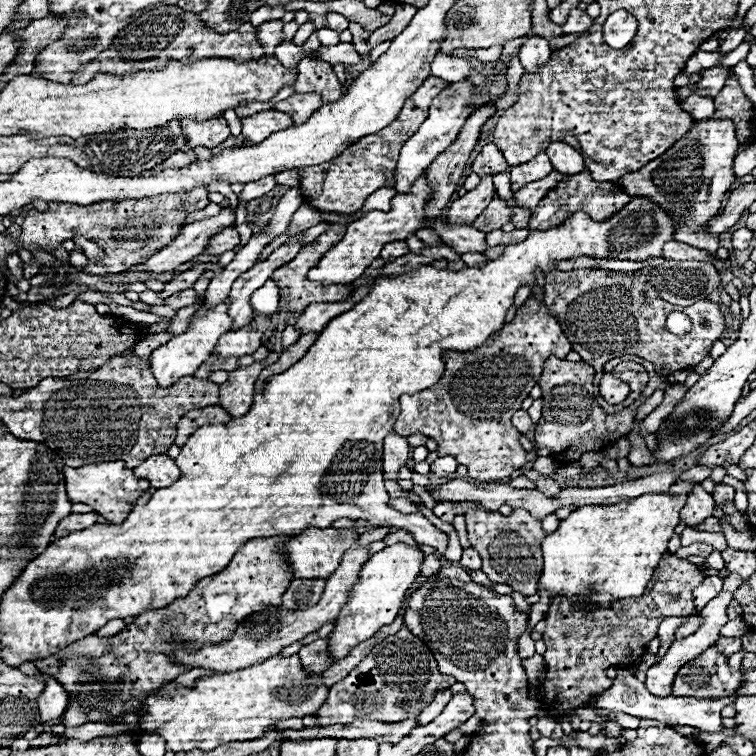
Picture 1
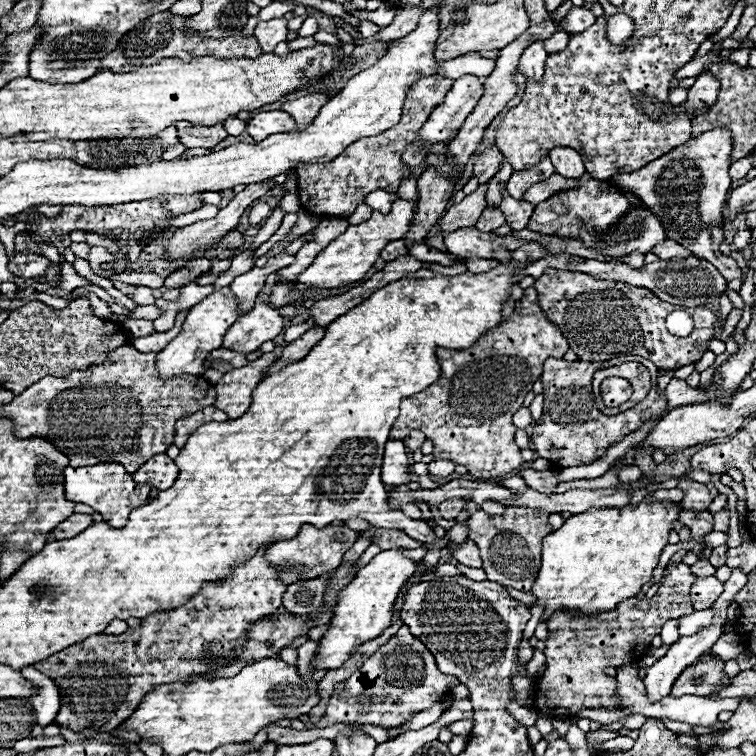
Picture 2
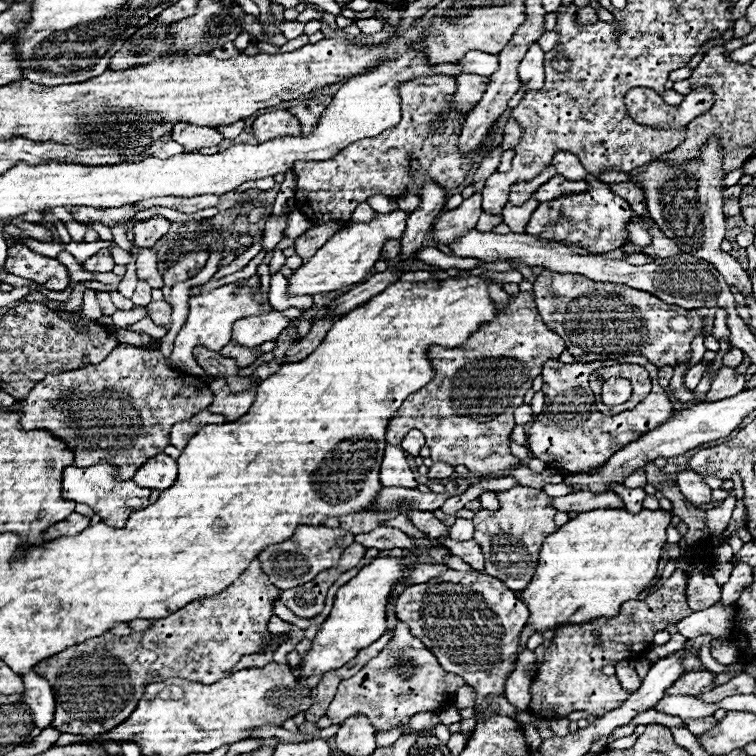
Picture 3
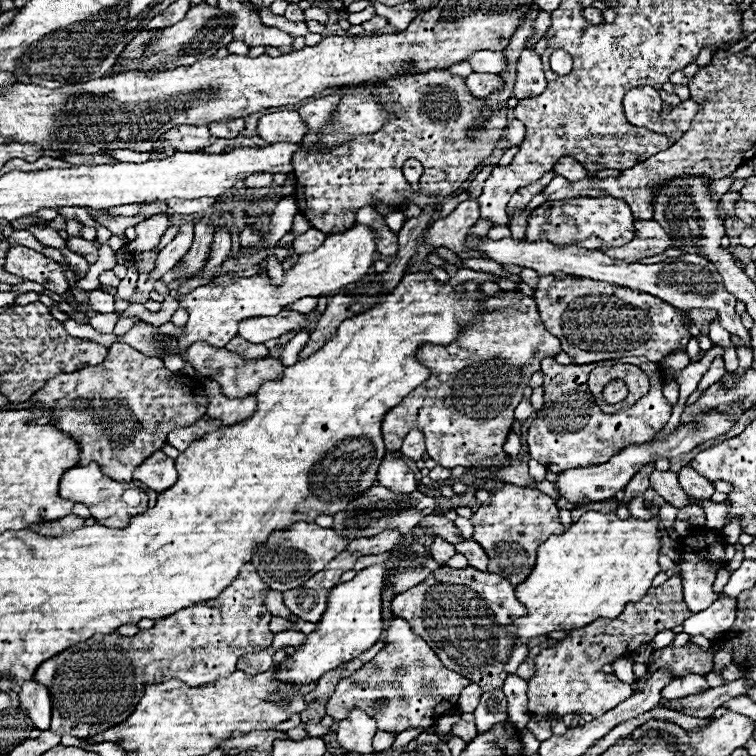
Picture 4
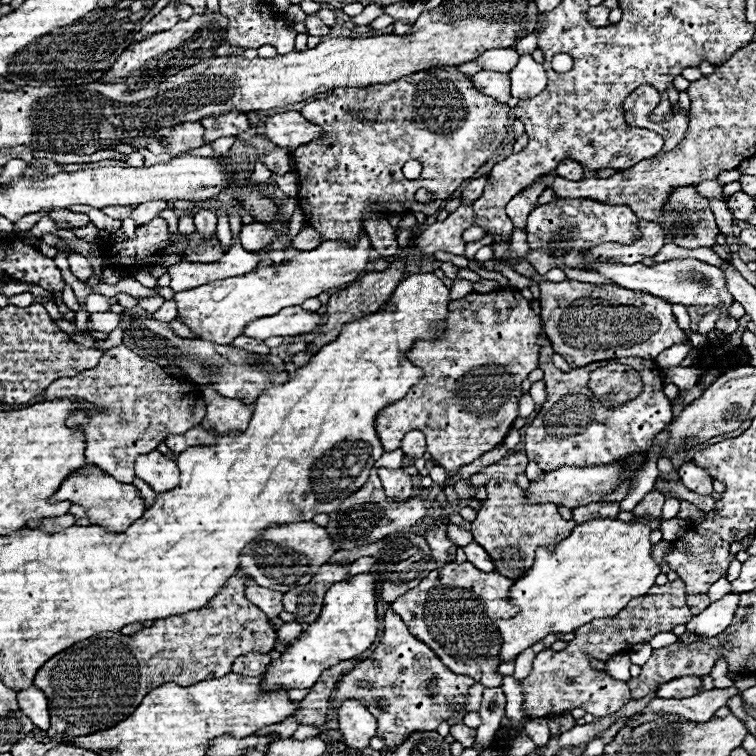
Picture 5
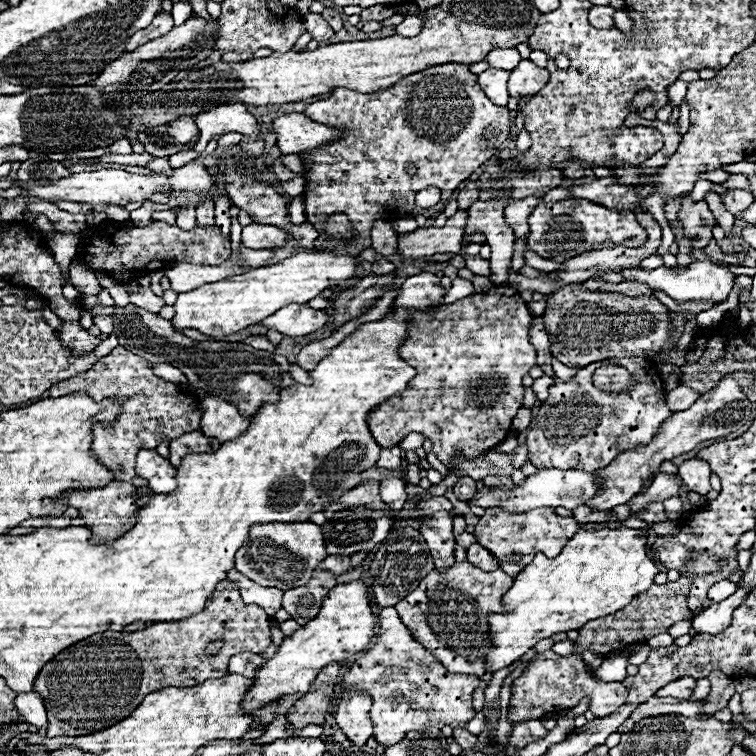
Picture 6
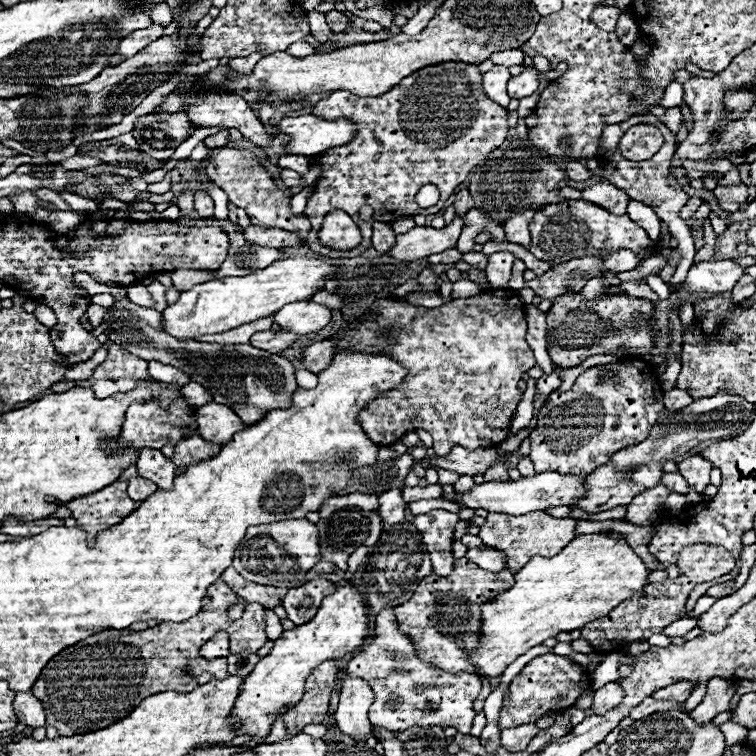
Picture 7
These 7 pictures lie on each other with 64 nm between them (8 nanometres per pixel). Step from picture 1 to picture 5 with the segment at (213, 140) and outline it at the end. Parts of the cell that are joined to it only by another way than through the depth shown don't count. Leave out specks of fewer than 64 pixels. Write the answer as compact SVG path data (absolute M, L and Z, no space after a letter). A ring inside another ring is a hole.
M186 122L182 126L174 126L174 128L166 128L166 130L156 132L156 136L148 140L148 150L154 154L170 152L174 156L174 154L184 154L184 152L196 150L204 144L206 144L204 142L204 128L200 124Z

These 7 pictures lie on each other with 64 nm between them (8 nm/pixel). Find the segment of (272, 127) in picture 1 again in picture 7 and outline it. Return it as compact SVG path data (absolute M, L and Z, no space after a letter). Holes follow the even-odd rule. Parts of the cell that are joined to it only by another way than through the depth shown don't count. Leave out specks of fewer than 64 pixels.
M300 114L300 116L286 116L278 124L280 132L284 132L290 140L286 144L288 154L302 154L314 156L330 146L342 146L354 138L356 126L346 120L326 122L316 118L314 114Z

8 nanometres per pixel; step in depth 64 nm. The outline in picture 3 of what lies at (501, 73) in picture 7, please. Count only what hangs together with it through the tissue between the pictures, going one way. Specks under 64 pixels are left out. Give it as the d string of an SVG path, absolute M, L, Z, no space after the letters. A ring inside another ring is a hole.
M460 74L456 78L458 88L452 98L454 110L460 114L466 114L470 108L474 108L486 90L486 82L488 78L482 78L478 74Z

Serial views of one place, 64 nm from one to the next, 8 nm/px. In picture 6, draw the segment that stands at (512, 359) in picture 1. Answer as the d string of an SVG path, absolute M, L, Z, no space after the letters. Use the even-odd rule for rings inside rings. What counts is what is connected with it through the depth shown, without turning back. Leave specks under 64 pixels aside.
M496 292L472 294L454 304L444 304L434 320L426 314L414 314L414 326L410 326L410 338L402 344L402 360L416 368L414 382L410 382L406 394L390 398L374 410L370 416L370 432L382 448L394 448L410 432L420 432L430 438L432 452L448 470L454 470L454 452L460 450L464 458L476 458L482 452L500 444L510 430L518 408L522 406L524 386L522 378L536 366L536 350L530 344L530 328L534 316L520 294Z

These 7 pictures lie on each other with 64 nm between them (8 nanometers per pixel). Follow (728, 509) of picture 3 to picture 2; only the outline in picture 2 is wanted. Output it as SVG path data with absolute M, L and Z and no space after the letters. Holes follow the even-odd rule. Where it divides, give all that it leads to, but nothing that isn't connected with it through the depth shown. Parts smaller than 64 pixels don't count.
M722 508L720 512L716 512L716 514L714 514L714 530L720 530L720 532L728 532L729 519L729 513L726 512L726 508Z

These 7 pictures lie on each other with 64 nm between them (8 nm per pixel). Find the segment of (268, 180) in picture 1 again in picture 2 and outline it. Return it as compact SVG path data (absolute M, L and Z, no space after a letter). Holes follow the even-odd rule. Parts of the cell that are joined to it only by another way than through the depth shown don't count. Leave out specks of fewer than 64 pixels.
M264 182L250 184L250 186L246 186L240 194L236 194L236 196L232 198L232 202L230 202L226 208L222 208L222 210L218 212L216 218L212 218L212 220L200 220L200 222L194 222L194 224L190 224L190 226L184 226L184 228L174 230L174 234L172 234L172 238L168 240L168 246L166 246L166 252L162 254L162 258L164 258L166 262L190 260L192 256L196 256L196 254L208 250L210 246L214 246L214 244L218 242L218 238L220 238L222 234L226 234L226 230L234 230L236 224L238 224L240 214L242 214L248 206L252 206L252 202L256 202L258 198L262 198L270 188L272 188L272 186L266 186Z

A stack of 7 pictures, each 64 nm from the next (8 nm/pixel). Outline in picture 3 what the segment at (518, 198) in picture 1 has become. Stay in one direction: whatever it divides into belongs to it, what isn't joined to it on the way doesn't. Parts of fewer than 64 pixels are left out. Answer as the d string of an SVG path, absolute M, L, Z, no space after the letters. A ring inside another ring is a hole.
M556 174L554 178L550 178L546 184L542 184L534 194L532 198L536 198L538 202L548 202L550 198L560 198L562 194L576 194L576 192L582 192L586 190L588 184L584 180L578 180L578 182L572 182L572 180L566 180L562 178L560 174Z

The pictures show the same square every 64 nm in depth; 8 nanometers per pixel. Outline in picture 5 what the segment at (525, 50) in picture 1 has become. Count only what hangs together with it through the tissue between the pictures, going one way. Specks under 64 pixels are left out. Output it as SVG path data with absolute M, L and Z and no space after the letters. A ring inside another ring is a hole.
M530 54L520 56L516 68L510 72L510 80L512 80L512 96L518 100L538 96L548 82L542 64L538 64Z

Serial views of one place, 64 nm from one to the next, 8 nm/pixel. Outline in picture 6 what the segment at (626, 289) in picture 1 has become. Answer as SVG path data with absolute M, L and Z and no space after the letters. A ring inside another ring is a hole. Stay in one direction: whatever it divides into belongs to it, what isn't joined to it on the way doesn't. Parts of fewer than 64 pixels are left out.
M584 284L562 286L552 294L544 296L546 310L542 314L546 332L550 336L552 354L570 368L582 368L592 362L608 358L632 358L642 356L652 360L660 350L670 346L670 336L676 334L676 328L670 324L670 310L654 296L626 296L620 292L590 292Z

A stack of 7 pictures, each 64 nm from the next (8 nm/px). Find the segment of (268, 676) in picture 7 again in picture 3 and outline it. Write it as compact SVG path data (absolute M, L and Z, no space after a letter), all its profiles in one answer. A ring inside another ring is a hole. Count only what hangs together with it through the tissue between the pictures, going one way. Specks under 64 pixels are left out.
M378 556L368 566L364 566L350 582L346 582L334 598L334 606L326 622L320 626L320 632L312 640L312 648L304 656L304 662L294 668L294 674L300 676L314 676L324 674L326 670L336 670L350 662L362 650L362 646L368 646L376 642L388 628L386 628L386 606L388 598L392 594L392 588L404 578L404 572L408 570L406 564L402 564L402 558L392 556Z

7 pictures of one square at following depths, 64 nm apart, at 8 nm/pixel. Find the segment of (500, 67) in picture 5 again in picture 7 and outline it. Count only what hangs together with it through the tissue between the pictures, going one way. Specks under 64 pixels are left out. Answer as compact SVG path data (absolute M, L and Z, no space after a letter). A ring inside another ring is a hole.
M500 50L500 52L494 52L490 56L490 60L496 64L496 66L520 66L522 60L524 60L524 54L522 50Z

